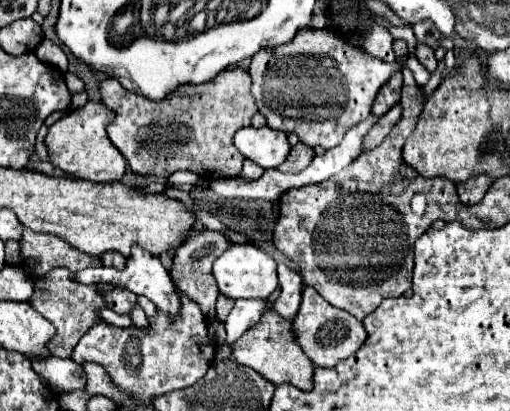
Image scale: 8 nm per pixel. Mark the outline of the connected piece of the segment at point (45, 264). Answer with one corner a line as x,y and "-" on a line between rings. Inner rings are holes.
28,228
24,230
20,248
24,256
22,268
28,278
38,278
42,272
50,272
58,266
64,266
72,272
80,272
90,266
102,266
100,258
80,252
78,248
66,244
66,240
54,234
36,234

